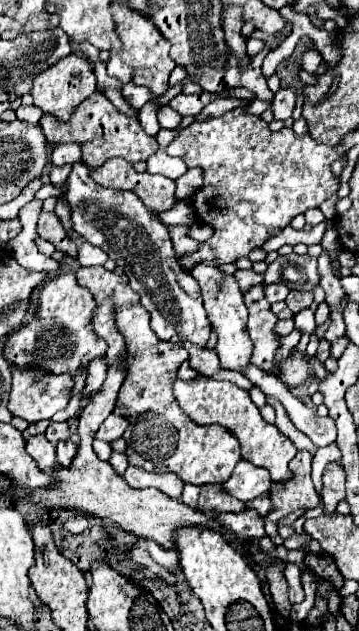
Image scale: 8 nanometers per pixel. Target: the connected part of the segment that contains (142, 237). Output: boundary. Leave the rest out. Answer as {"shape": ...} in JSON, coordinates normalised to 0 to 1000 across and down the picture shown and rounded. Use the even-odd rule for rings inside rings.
{"shape":[[[214,257],[203,260],[181,298],[139,295],[136,290],[97,307],[109,317],[136,311],[192,323],[203,368],[281,393],[309,412],[320,412],[326,422],[348,428],[365,456],[393,469],[398,488],[421,498],[421,520],[443,539],[538,542],[554,552],[577,548],[588,523],[549,444],[504,428],[465,358],[409,333],[382,307],[276,295],[253,282],[253,269],[231,257]]]}

